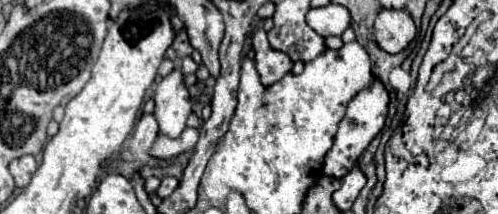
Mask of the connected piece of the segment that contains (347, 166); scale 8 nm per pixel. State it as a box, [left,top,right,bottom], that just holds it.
[324,80,390,180]

